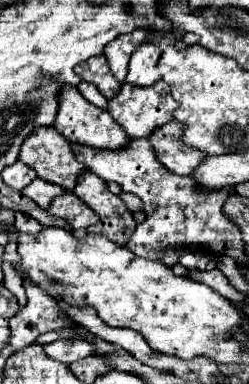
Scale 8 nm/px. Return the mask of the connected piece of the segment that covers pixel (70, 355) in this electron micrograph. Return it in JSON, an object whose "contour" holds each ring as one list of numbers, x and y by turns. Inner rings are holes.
{"contour":[[55,340,51,344,45,344,45,354,49,354,49,358,71,364,75,360,93,356,93,344,85,342,85,340]]}

